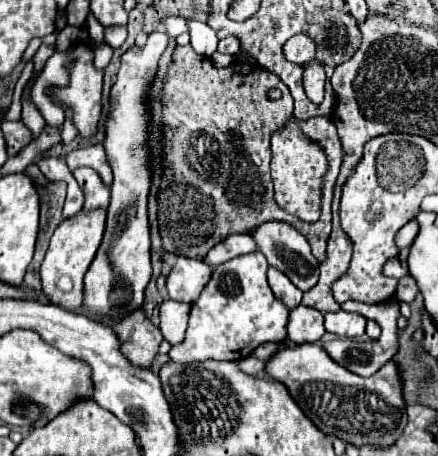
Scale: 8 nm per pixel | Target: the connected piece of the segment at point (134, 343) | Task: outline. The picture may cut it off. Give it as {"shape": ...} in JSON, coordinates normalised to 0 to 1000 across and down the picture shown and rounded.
{"shape":[[[322,680],[295,689],[295,697],[281,697],[267,711],[253,711],[253,719],[276,741],[276,772],[304,789],[304,798],[340,807],[372,746],[363,719],[349,715]]]}

